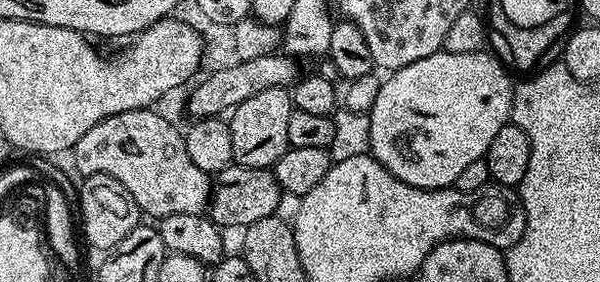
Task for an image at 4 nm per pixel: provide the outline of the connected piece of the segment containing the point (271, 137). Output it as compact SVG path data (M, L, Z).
M286 88L263 89L263 93L255 93L255 97L247 97L238 107L233 108L227 122L231 129L231 149L233 161L244 167L268 167L283 157L283 153L289 150L289 138L287 137L287 124L291 122L291 113L294 111L292 94Z

